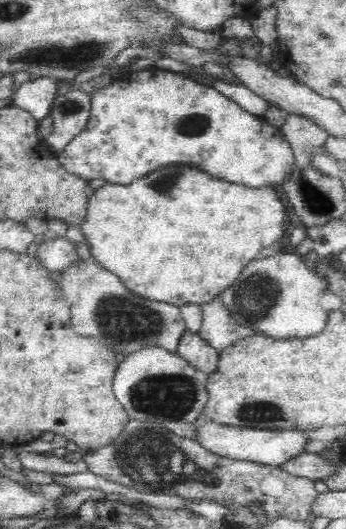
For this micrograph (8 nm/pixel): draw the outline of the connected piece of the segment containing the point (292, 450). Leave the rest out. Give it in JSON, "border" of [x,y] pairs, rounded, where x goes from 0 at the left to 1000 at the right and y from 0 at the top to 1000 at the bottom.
{"border":[[[575,798],[566,836],[598,847],[621,858],[662,864],[679,870],[723,870],[754,877],[803,883],[806,877],[870,862],[882,854],[882,843],[893,836],[893,824],[870,811],[841,813],[772,813],[743,809],[682,809],[679,805],[653,805],[653,802],[624,802]]]}

